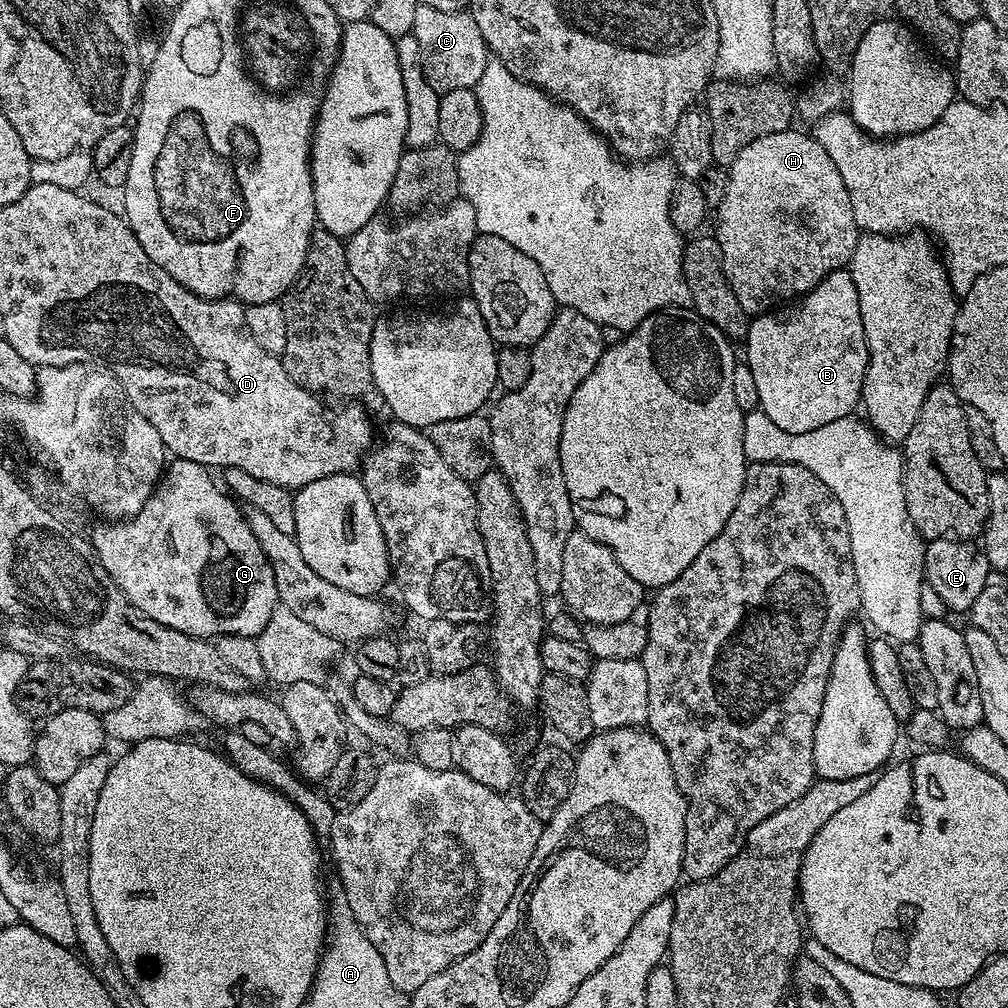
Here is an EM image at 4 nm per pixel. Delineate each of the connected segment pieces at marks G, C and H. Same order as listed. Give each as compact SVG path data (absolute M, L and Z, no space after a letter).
M173 459L165 467L164 474L160 477L160 483L156 485L156 489L152 491L150 498L142 506L142 510L138 510L136 516L127 520L100 522L100 525L93 530L92 536L90 535L90 543L96 552L96 557L102 562L106 574L110 574L116 585L124 591L124 597L139 612L154 618L154 622L162 622L162 626L170 626L170 630L182 630L182 634L190 634L191 636L203 636L205 638L251 636L255 638L260 635L260 631L266 626L266 622L270 622L270 614L274 614L274 610L278 606L274 570L270 566L266 554L262 554L262 546L258 546L258 538L254 538L254 530L250 530L247 515L243 511L240 513L241 505L232 499L219 483L216 485L208 477L208 472L209 469L198 462Z
M422 2L417 3L410 34L418 38L418 46L422 46L426 82L430 82L436 92L475 89L478 78L482 78L482 70L486 70L490 53L471 11L447 12L434 10L434 6L426 6Z
M789 130L778 134L766 134L766 138L758 138L734 158L734 162L727 169L728 185L726 186L726 198L722 198L720 207L715 209L716 229L714 235L718 246L722 250L722 262L724 263L724 273L742 306L742 310L747 312L749 317L755 318L767 313L768 308L775 300L792 300L803 298L822 278L826 278L831 272L839 272L851 261L854 254L854 246L858 239L858 229L856 219L852 213L852 196L846 190L846 182L842 182L842 174L838 174L838 166L834 166L834 161L830 159L830 154L819 142L815 135L804 132Z

